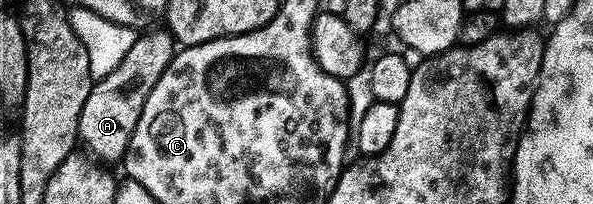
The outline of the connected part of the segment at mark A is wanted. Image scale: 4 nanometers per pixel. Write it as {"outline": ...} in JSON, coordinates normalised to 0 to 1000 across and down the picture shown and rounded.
{"outline":[[[251,142],[243,162],[233,167],[228,221],[221,221],[221,240],[214,255],[214,279],[207,279],[207,299],[201,299],[201,324],[196,328],[194,358],[180,358],[180,377],[159,402],[153,456],[140,515],[140,554],[133,554],[132,686],[140,706],[140,721],[143,701],[145,725],[142,721],[142,735],[159,784],[169,789],[172,804],[191,809],[196,779],[197,794],[209,784],[211,740],[221,691],[221,652],[228,652],[228,613],[234,613],[234,574],[238,569],[241,515],[248,495],[255,436],[261,436],[261,397],[268,397],[268,377],[275,377],[282,319],[295,265],[295,196],[288,157],[282,142],[270,142],[272,152],[258,147],[265,142]]]}

